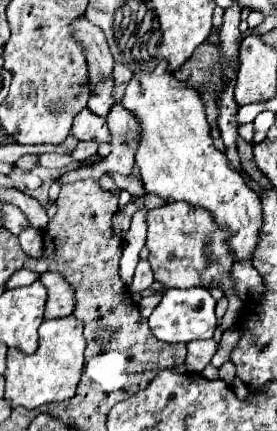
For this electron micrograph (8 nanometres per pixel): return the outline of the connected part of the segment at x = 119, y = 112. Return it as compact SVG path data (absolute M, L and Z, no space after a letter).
M120 103L110 111L106 117L106 123L112 131L112 153L102 159L100 163L92 163L82 166L80 169L66 173L64 177L58 179L60 185L74 183L76 181L89 178L100 179L110 173L120 173L120 175L130 175L134 169L134 153L138 147L140 139L140 123L134 119L130 111L126 111Z

